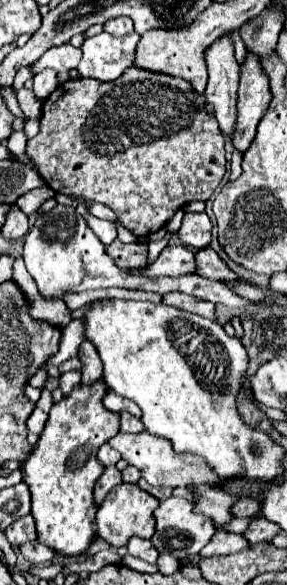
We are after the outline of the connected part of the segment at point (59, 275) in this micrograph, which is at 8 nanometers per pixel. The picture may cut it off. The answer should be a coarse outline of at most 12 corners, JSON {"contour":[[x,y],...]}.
{"contour":[[55,205],[25,235],[45,297],[87,289],[181,291],[243,309],[201,275],[145,277],[113,265],[75,207]]}

